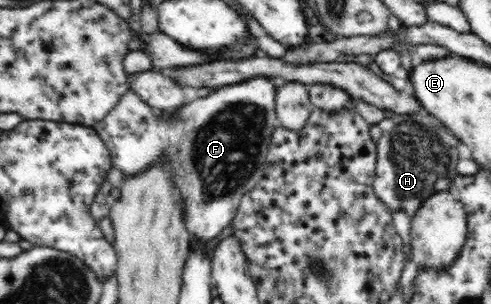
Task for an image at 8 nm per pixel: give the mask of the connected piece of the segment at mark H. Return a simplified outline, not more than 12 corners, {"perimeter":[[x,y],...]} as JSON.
{"perimeter":[[424,107],[378,125],[374,193],[412,218],[459,140]]}

